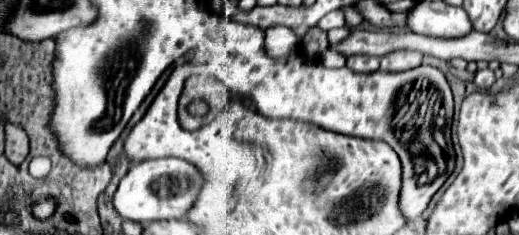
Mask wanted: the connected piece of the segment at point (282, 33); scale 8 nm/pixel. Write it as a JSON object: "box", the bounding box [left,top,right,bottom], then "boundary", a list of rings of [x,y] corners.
{"box":[266,26,300,58],"boundary":[[[272,26],[266,30],[266,50],[272,58],[284,58],[296,52],[300,40],[286,26]]]}

